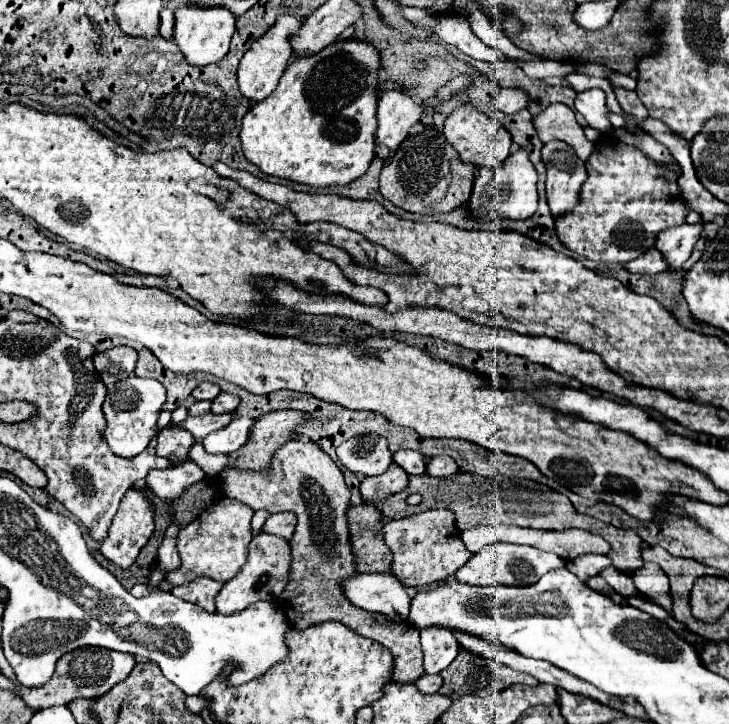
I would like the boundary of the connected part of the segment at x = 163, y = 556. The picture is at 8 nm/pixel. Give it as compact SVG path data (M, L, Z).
M172 521L168 525L166 535L164 535L164 541L162 541L160 549L158 549L158 565L164 571L172 571L172 569L176 569L180 565L180 557L178 557L178 549L176 549L178 533L180 533L180 525Z

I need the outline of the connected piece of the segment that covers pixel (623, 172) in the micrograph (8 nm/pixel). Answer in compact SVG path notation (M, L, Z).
M602 135L596 141L586 169L588 179L580 189L576 207L556 217L556 235L578 255L592 261L628 263L654 247L662 229L686 223L690 207L684 203L678 185L680 171L670 171L616 135Z

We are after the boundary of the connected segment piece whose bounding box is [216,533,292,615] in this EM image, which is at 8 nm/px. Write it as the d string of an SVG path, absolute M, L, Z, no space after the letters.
M270 533L254 535L254 539L250 543L250 555L248 555L246 565L240 569L240 573L234 579L224 583L224 587L216 595L216 611L228 615L228 613L240 611L260 599L276 601L288 583L290 563L292 563L292 551L290 551L290 543L286 539L270 535Z

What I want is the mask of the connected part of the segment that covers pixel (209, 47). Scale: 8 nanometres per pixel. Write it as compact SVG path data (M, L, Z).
M182 3L176 7L174 17L174 39L192 65L210 65L228 53L230 39L236 29L236 17L226 7L196 7L194 3Z

